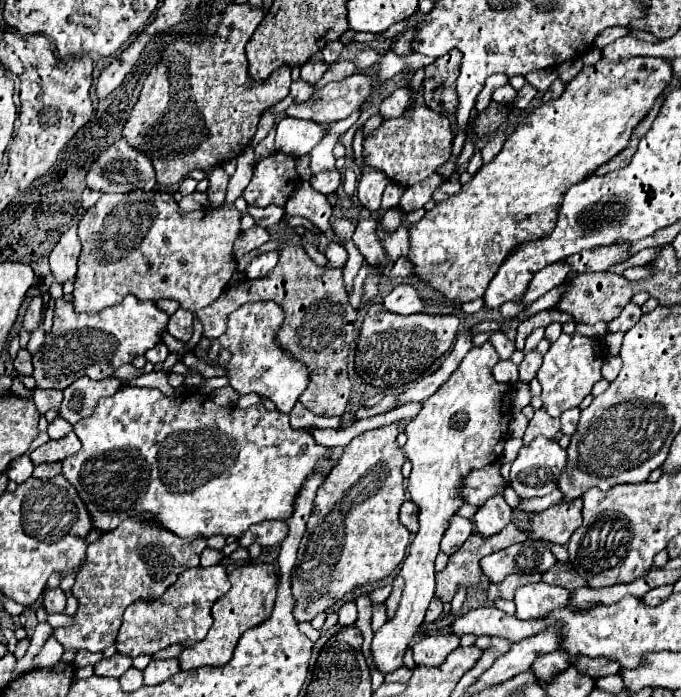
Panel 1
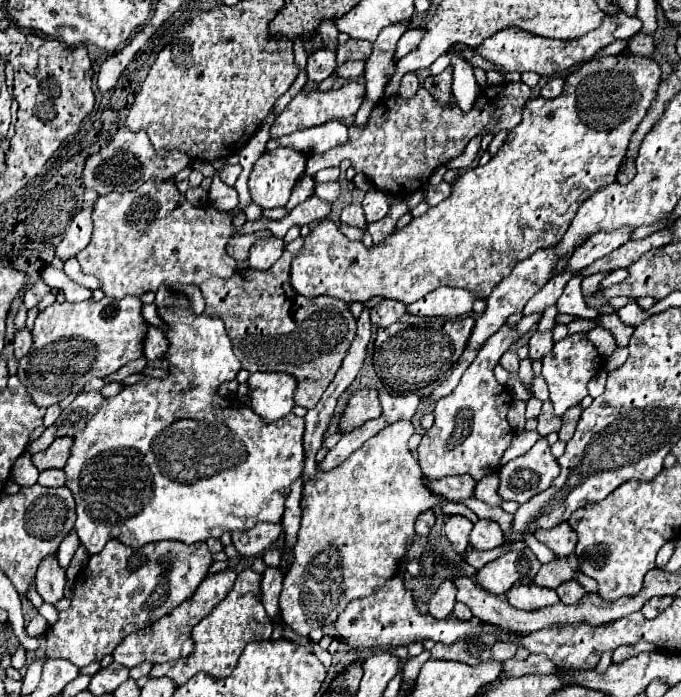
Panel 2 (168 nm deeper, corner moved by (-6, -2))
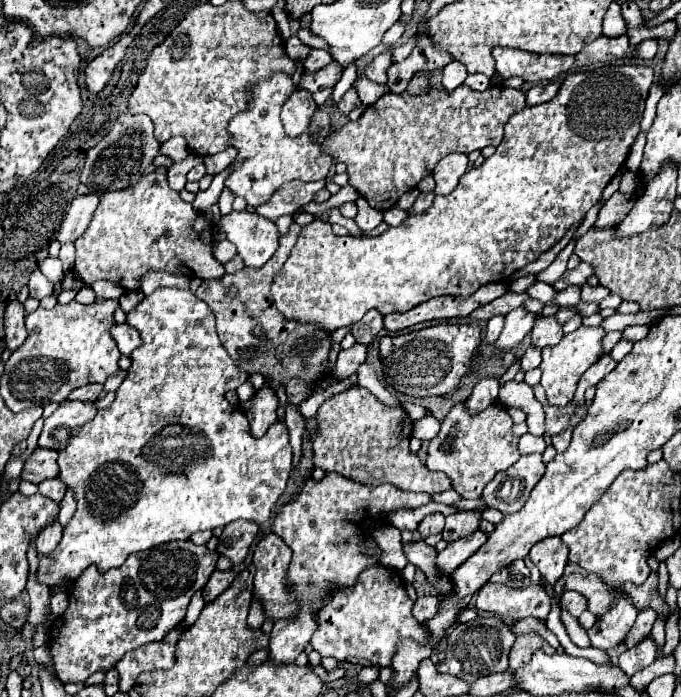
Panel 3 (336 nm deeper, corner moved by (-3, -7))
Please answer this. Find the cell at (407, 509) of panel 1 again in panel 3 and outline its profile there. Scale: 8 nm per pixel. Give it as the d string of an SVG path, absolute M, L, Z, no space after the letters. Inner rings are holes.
M428 514L420 524L418 524L418 534L422 538L428 538L430 534L440 534L444 530L444 516L442 514Z

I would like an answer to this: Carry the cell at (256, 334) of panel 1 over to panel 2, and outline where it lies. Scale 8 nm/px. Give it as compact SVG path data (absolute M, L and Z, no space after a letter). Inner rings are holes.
M251 373L251 409L265 421L277 421L293 409L295 379L285 373Z

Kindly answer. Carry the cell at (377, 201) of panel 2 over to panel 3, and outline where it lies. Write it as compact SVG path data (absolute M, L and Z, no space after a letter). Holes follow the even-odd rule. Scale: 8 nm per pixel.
M358 198L356 200L356 206L358 208L358 216L354 218L356 220L356 224L364 230L364 232L368 232L368 230L374 230L376 226L380 226L380 222L382 222L382 212L380 210L376 210L376 208L372 208L370 204L368 204L368 200L366 198Z

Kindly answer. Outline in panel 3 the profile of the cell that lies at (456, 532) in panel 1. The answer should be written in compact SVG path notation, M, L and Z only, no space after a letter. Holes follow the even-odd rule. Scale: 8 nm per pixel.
M480 508L470 510L470 512L458 512L452 516L446 516L446 526L444 526L444 540L454 542L458 538L470 536L474 530L478 530L480 524Z

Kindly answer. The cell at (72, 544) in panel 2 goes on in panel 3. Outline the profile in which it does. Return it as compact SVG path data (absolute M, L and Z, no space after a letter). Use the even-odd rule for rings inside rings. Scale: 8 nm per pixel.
M70 490L66 492L66 496L64 496L64 500L60 504L62 504L62 508L60 508L60 514L58 514L58 522L62 522L62 526L66 528L68 522L72 520L72 516L74 516L74 510L76 510L76 500L74 500Z

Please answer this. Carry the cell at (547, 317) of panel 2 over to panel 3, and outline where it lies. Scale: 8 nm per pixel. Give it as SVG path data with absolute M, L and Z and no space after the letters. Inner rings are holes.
M536 281L527 289L527 293L531 298L541 300L545 305L554 305L554 298L558 292L551 285Z

